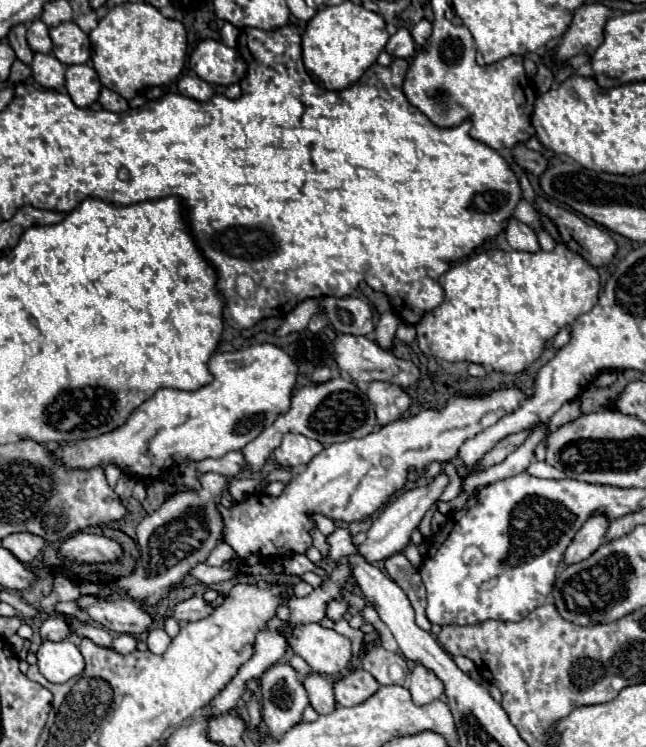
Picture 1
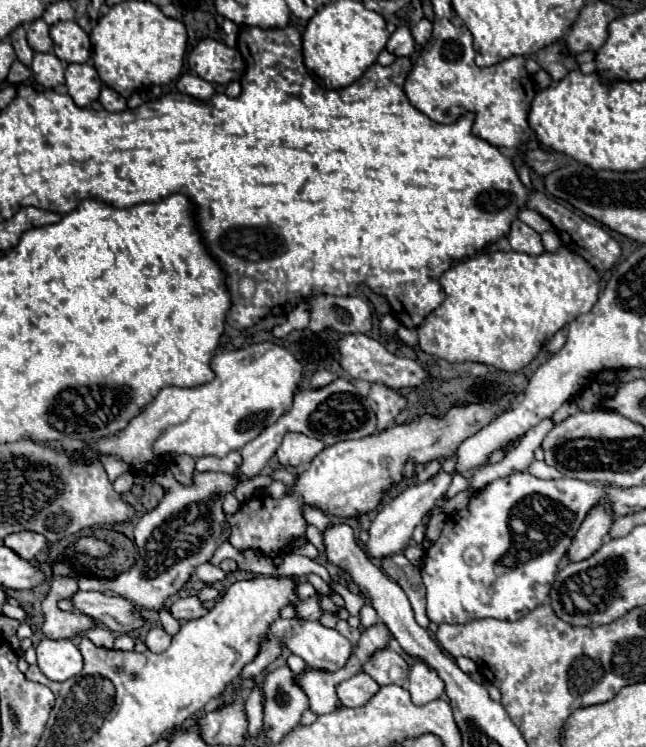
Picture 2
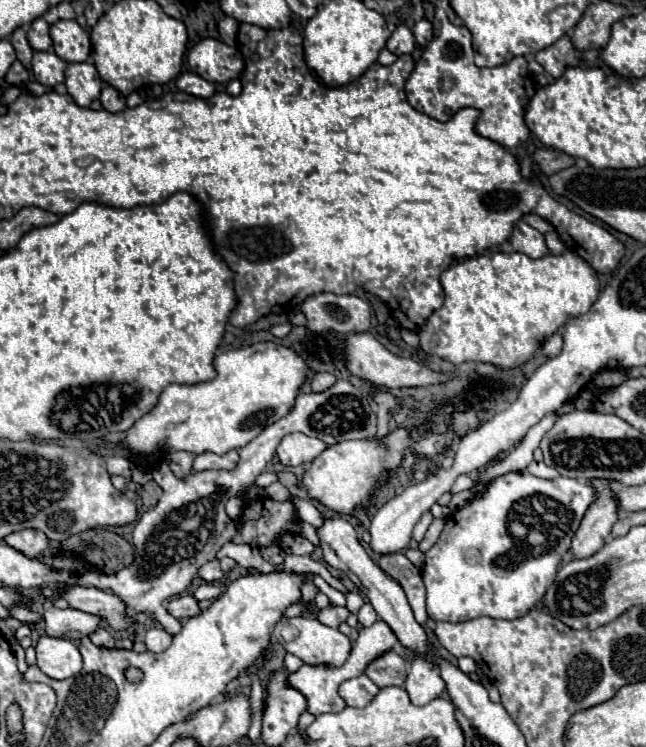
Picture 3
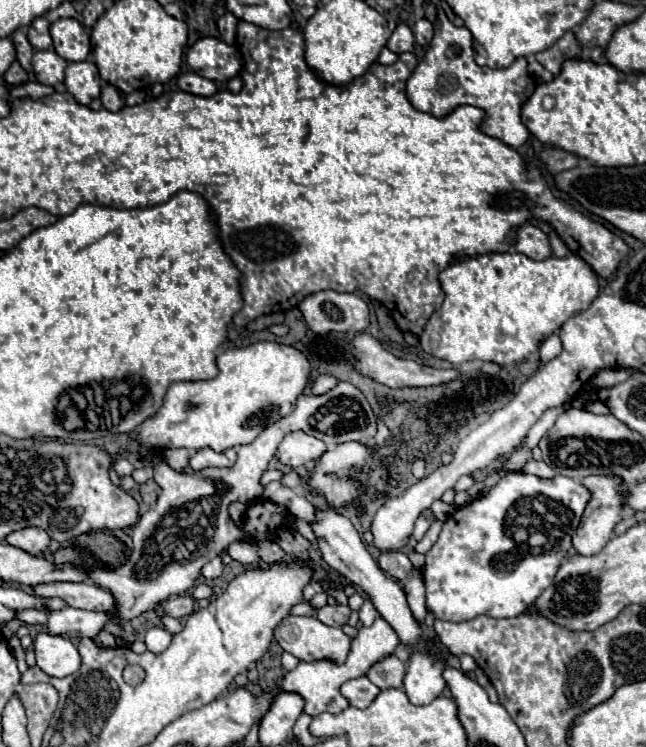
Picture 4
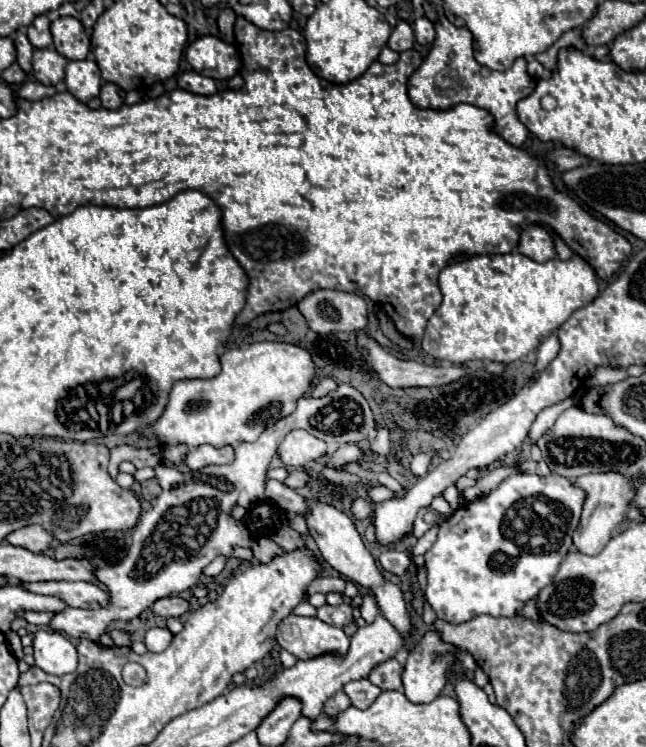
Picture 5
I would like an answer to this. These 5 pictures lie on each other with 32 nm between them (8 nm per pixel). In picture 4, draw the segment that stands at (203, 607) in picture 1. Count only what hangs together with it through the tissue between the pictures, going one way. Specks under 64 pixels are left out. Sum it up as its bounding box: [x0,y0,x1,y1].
[162,596,196,618]

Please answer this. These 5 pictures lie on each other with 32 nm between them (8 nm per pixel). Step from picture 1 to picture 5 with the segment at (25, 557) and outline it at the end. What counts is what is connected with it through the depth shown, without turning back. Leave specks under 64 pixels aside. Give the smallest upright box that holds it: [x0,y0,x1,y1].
[6,524,52,554]

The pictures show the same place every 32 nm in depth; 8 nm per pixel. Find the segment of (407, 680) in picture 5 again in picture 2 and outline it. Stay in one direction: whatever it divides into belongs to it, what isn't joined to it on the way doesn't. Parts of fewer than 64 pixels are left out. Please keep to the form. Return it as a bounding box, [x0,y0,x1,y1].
[408,662,444,706]

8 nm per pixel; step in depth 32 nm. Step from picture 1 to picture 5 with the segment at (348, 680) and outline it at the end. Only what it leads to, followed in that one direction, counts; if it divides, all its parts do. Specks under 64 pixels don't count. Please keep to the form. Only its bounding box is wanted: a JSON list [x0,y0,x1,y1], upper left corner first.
[344,678,382,710]

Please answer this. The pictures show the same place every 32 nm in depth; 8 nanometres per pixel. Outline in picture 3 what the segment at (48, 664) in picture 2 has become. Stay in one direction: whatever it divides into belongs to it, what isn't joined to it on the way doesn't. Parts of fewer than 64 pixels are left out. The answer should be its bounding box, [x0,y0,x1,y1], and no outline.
[36,636,82,680]

